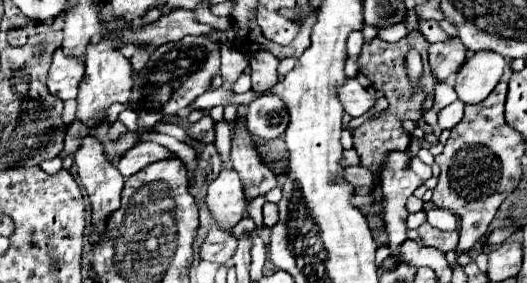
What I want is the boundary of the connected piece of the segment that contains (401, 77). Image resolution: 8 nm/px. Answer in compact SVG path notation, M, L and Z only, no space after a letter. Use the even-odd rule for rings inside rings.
M416 29L410 31L406 37L402 37L398 43L386 43L380 37L374 37L370 43L362 45L362 51L358 55L360 73L366 75L372 81L372 87L388 99L388 107L378 117L372 117L372 119L364 121L358 129L352 131L354 149L360 155L360 163L364 167L370 167L374 173L378 171L378 163L382 163L382 155L386 151L392 151L392 149L394 151L404 151L408 147L410 135L402 129L402 121L404 119L418 119L416 115L422 115L422 103L426 101L428 95L434 95L434 87L436 87L438 79L434 77L434 73L428 65L428 47L430 47L430 43ZM408 49L416 49L422 55L422 61L424 61L424 77L422 77L422 83L420 83L420 91L414 95L414 99L412 99L412 91L410 91L410 83L406 79L406 73L402 69L402 59L404 59Z

